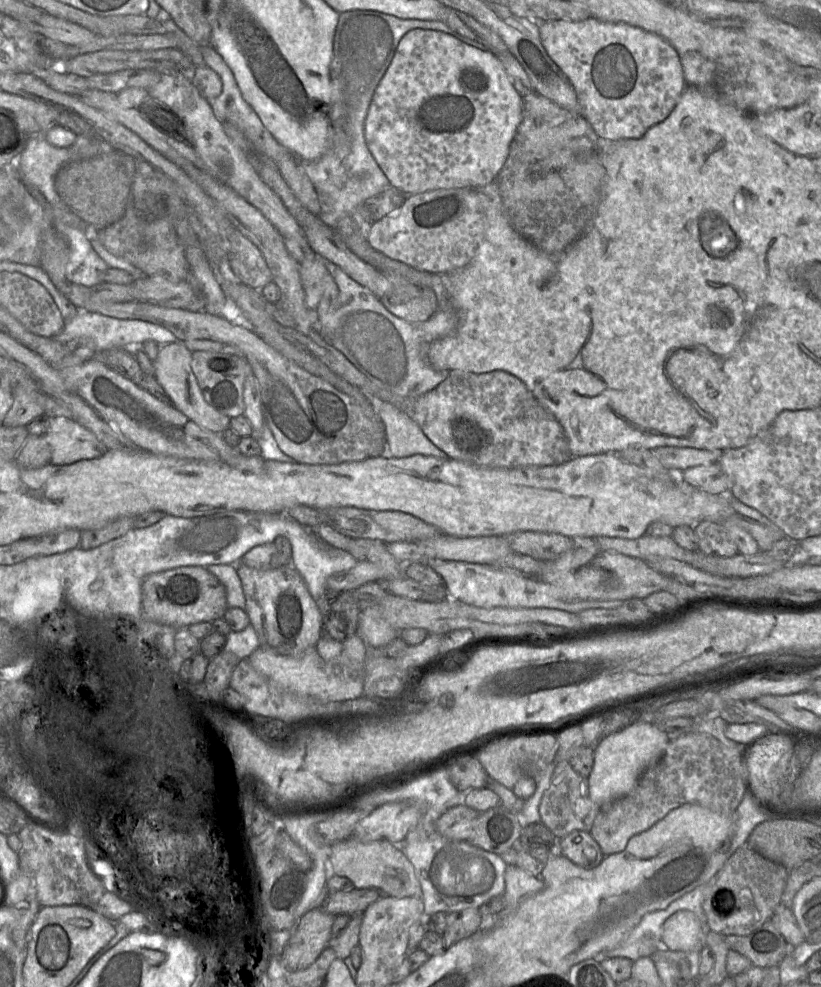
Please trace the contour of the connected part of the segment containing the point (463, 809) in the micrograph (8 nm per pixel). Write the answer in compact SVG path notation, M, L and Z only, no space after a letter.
M462 803L447 809L436 821L435 828L442 836L456 841L466 841L475 827L479 813Z

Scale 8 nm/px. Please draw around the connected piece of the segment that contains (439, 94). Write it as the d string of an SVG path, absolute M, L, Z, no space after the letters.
M412 29L401 38L390 65L375 89L364 123L365 142L390 184L406 195L442 188L481 189L497 179L521 123L522 109L522 96L513 86L503 64L495 53L469 46L440 31Z

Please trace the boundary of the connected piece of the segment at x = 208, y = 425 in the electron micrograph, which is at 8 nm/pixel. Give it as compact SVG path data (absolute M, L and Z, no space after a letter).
M173 343L160 347L158 356L153 362L154 377L167 393L173 407L183 413L199 427L212 432L222 432L229 427L230 418L208 404L201 392L191 369L192 352L184 343Z

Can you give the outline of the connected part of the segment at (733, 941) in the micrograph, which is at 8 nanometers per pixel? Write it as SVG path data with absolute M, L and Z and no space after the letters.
M771 919L748 935L728 935L724 939L729 949L747 957L753 966L762 969L779 966L791 951Z

